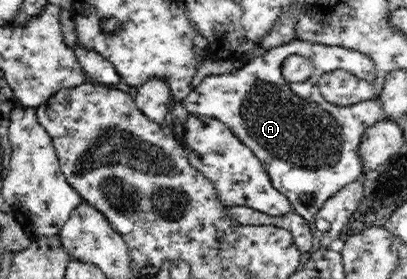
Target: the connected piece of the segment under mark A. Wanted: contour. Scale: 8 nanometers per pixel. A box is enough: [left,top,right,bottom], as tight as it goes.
[181,39,383,221]

